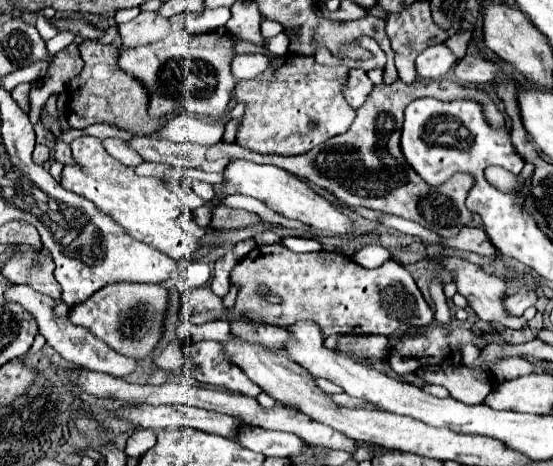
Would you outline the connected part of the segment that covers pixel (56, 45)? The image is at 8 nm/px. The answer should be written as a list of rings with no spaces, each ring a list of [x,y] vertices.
[[[60,31],[54,39],[48,41],[48,53],[56,55],[58,51],[62,51],[64,47],[68,47],[68,45],[74,43],[76,39],[82,39],[82,37],[80,37],[80,35],[74,35],[72,31]]]

